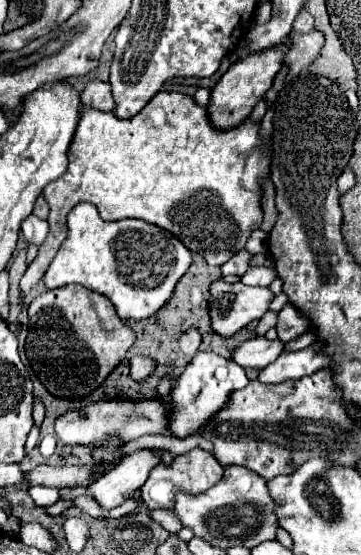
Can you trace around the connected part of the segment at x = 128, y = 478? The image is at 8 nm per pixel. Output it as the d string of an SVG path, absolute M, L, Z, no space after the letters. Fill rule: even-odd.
M138 449L134 453L126 453L110 473L102 475L90 487L80 487L78 491L92 493L104 509L118 507L132 491L140 489L146 483L150 471L160 463L158 457L160 455L152 449Z

